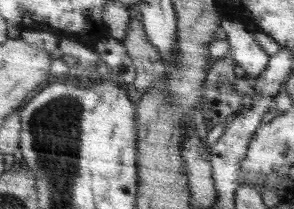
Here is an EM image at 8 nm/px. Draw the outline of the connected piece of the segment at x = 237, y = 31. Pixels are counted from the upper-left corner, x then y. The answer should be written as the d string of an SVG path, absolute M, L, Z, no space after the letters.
M224 19L220 26L226 32L229 52L235 65L244 69L247 78L251 77L254 80L263 75L271 57L255 40L246 23L240 19Z

